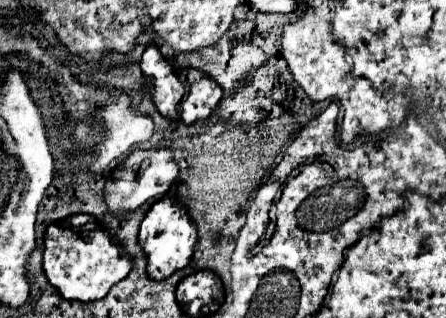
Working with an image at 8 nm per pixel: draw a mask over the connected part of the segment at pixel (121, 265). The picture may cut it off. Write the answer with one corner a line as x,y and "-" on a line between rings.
58,222
48,226
44,236
44,272
48,282
66,300
92,302
108,294
108,290
126,278
132,268
132,260
114,236
106,230
96,230
84,224
72,226
72,222

